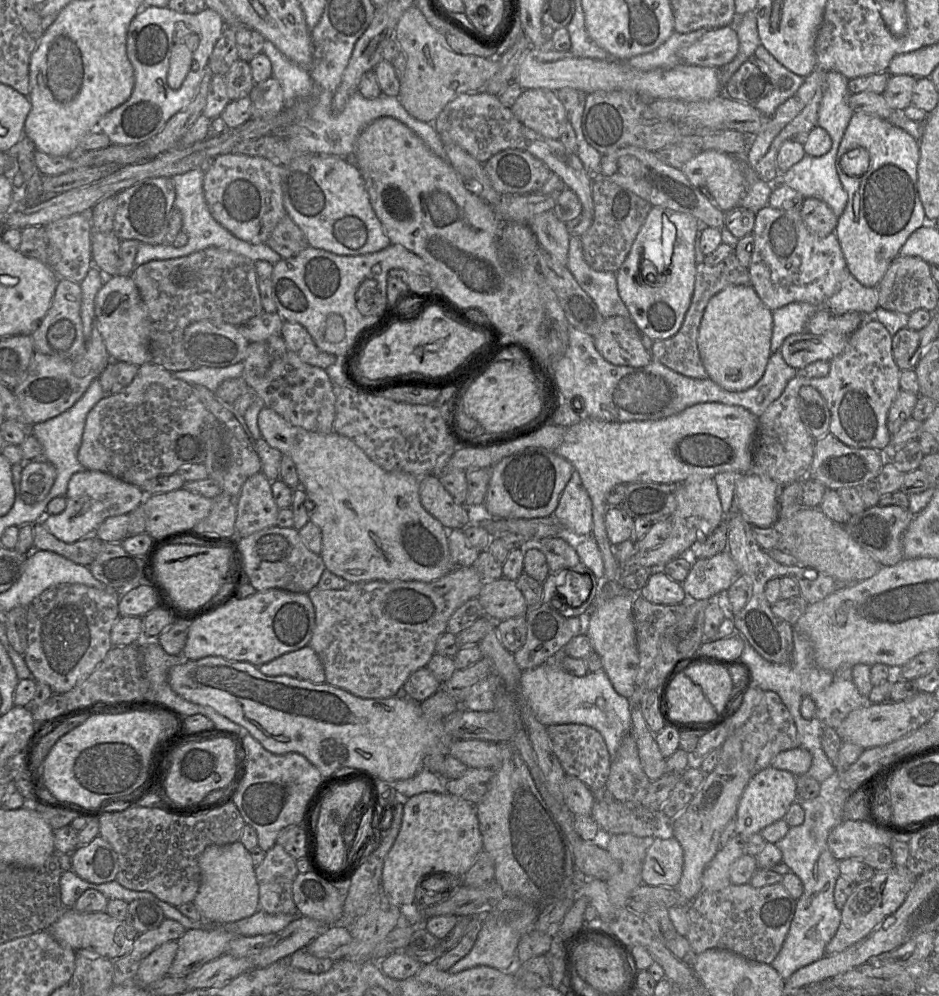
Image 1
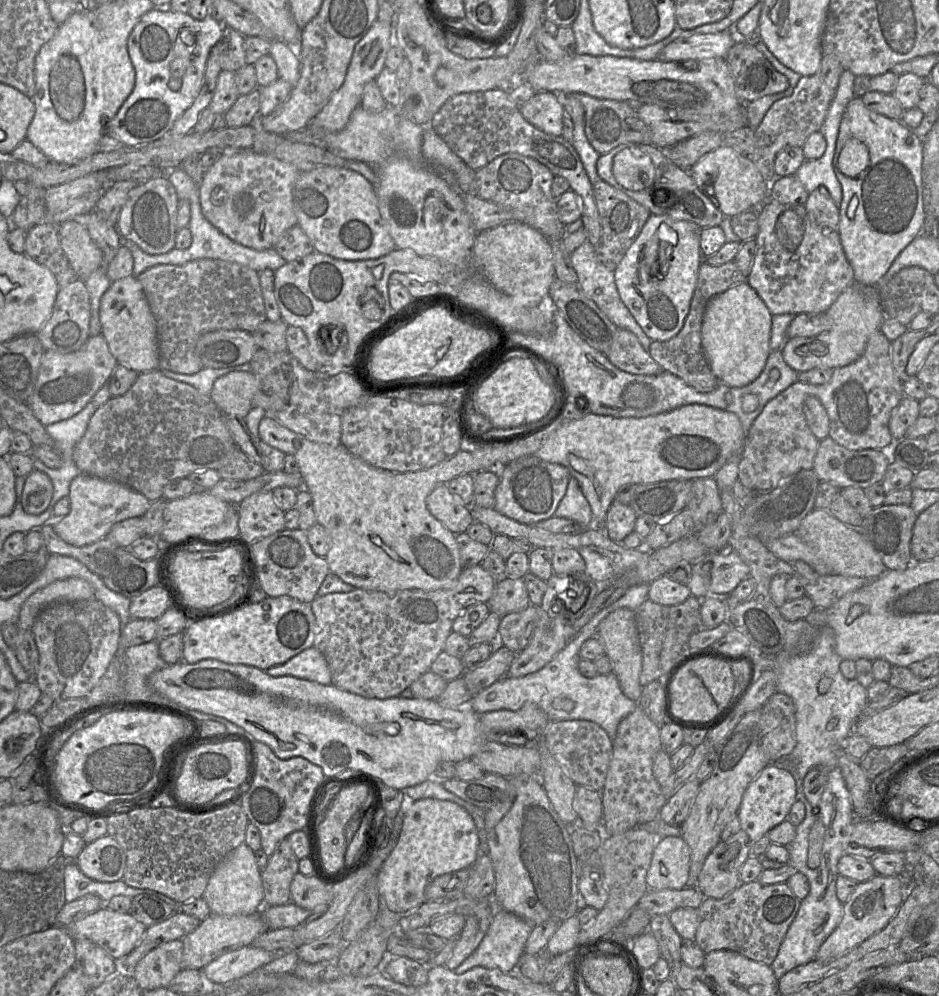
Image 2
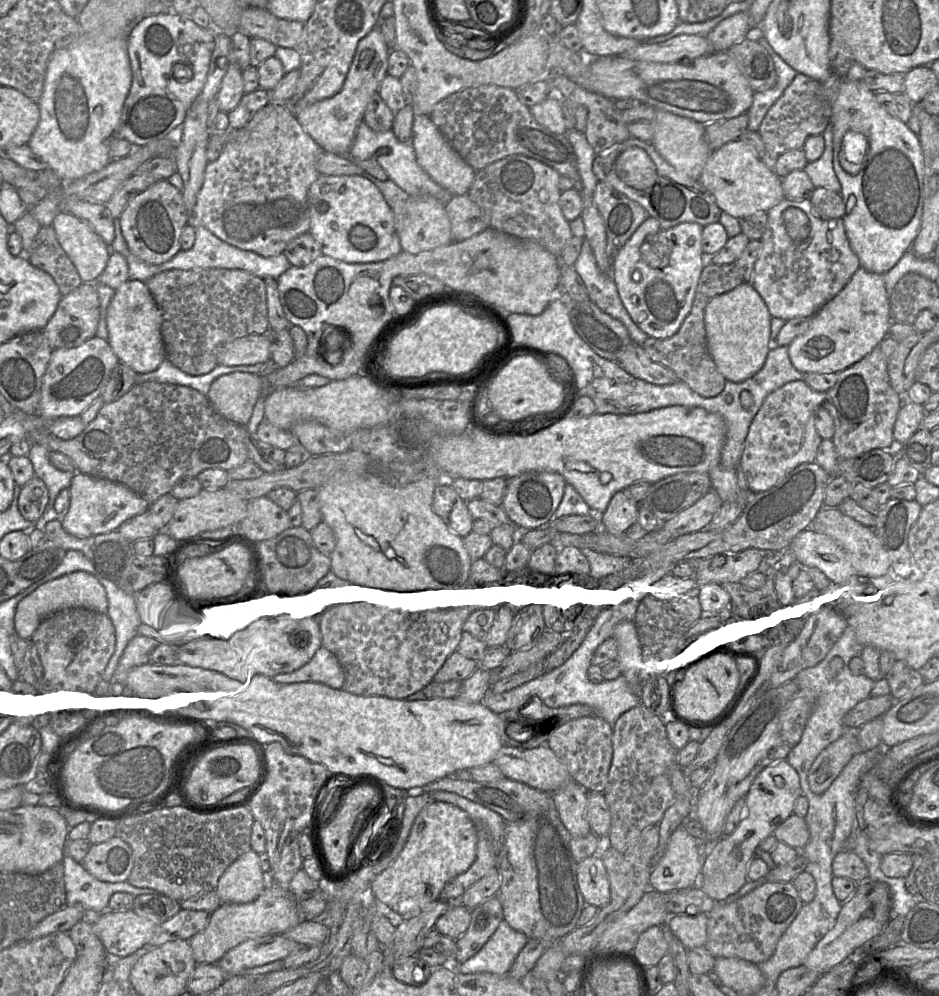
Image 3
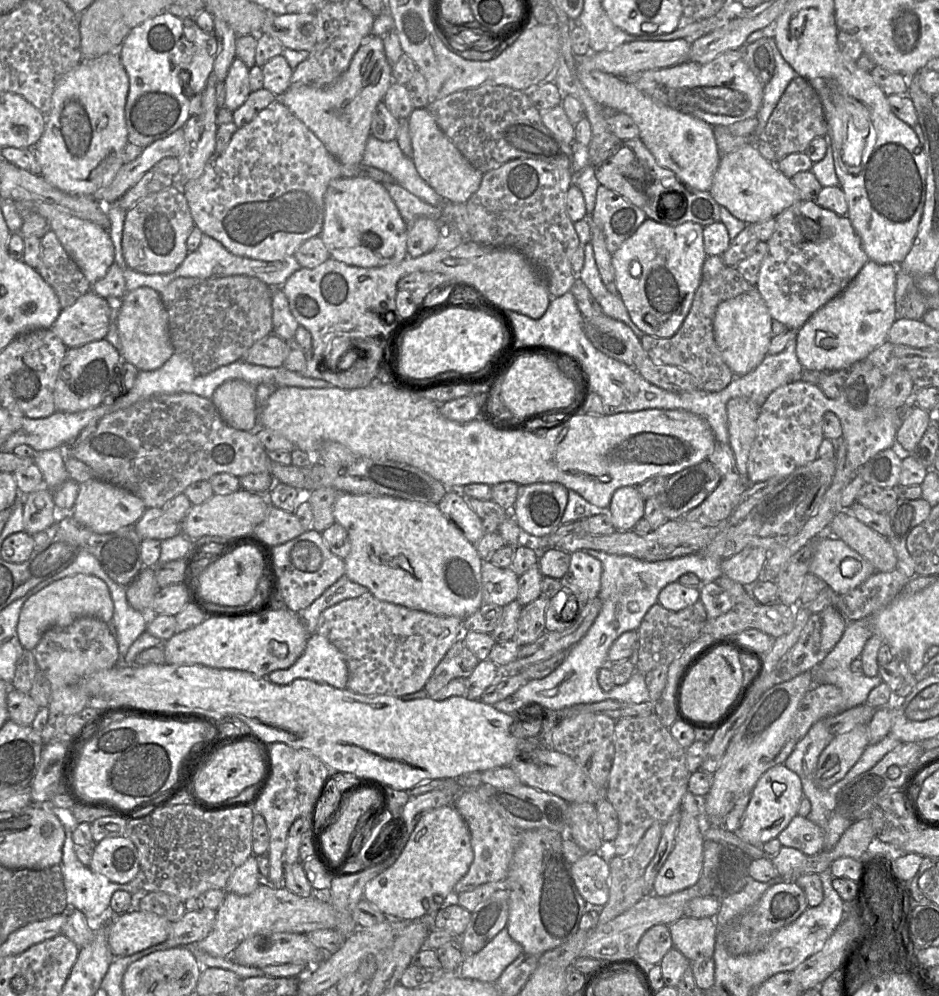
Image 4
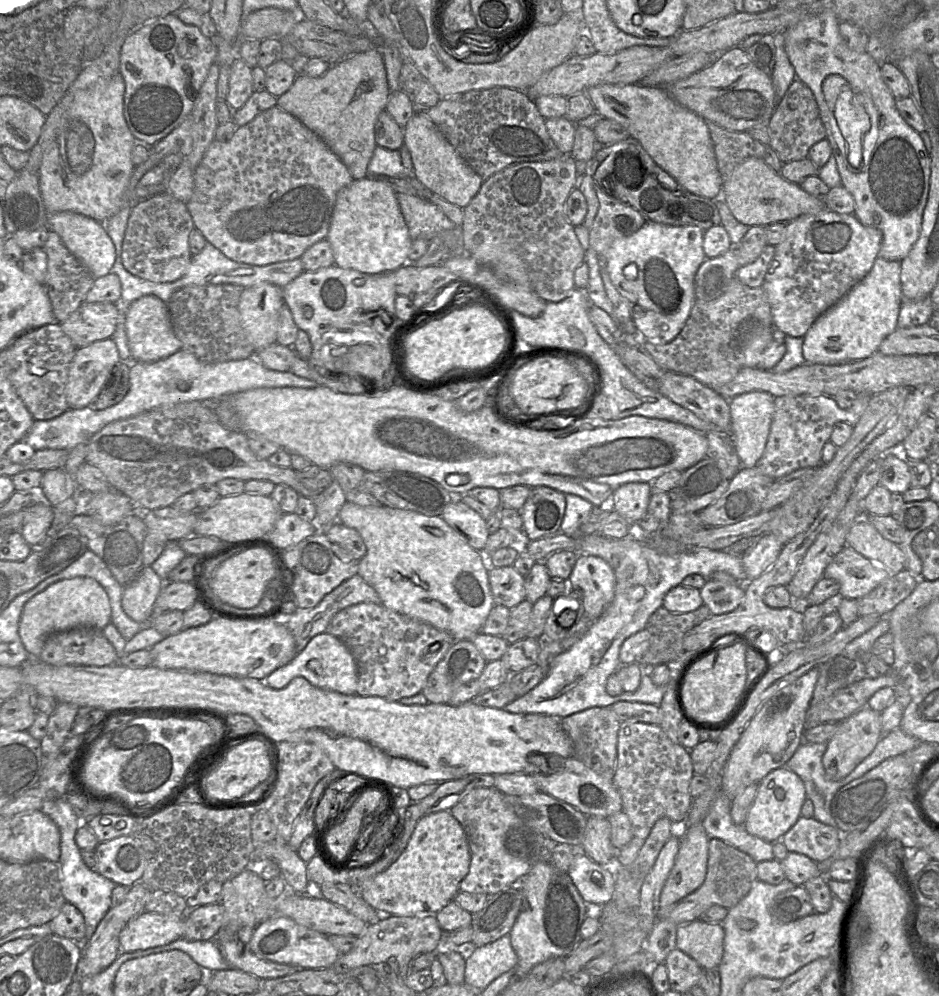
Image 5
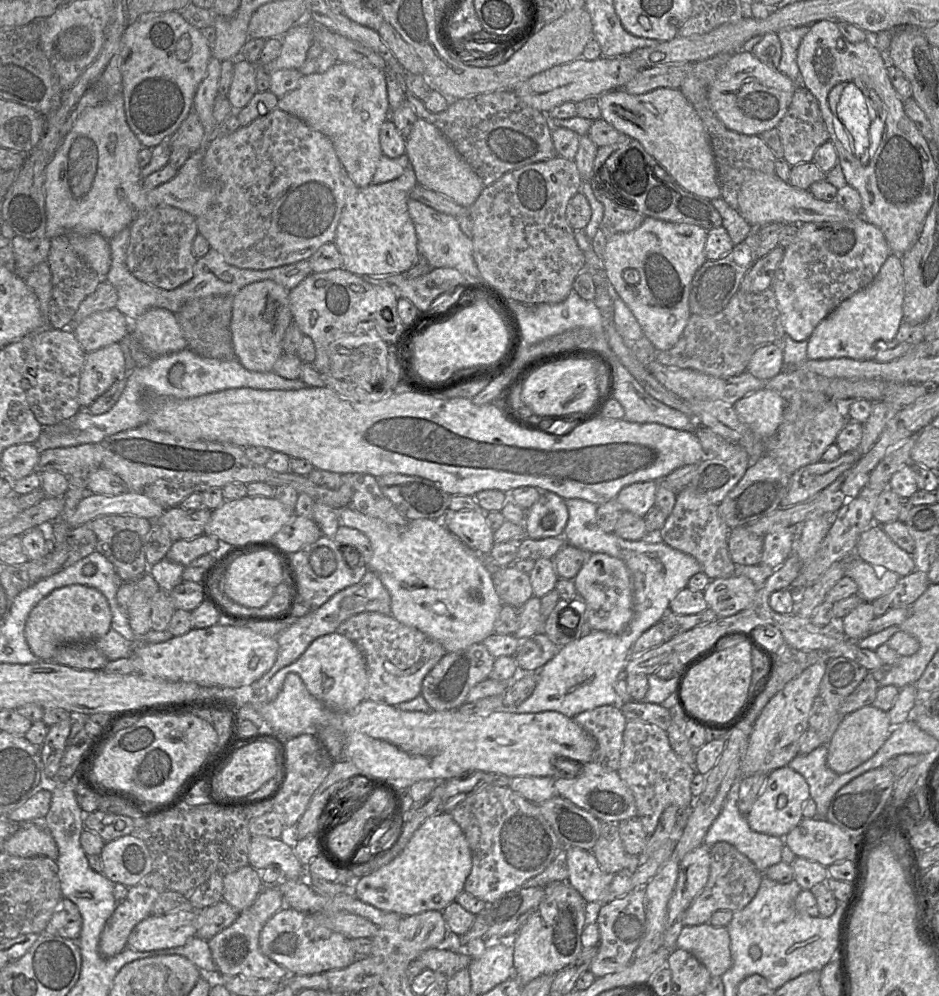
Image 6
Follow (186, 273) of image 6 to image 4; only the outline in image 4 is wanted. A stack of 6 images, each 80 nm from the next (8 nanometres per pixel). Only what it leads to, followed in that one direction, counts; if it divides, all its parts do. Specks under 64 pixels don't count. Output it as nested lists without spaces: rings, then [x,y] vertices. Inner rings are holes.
[[[178,185],[143,198],[126,211],[122,251],[128,267],[149,275],[173,272],[189,253],[186,240],[194,227],[187,199]]]

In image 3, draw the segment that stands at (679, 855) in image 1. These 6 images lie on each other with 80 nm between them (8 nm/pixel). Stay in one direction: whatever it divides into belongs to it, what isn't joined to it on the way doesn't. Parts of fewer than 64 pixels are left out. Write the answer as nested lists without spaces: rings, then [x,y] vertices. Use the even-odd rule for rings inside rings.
[[[682,825],[671,835],[665,853],[650,873],[650,888],[668,893],[698,885],[703,846]]]

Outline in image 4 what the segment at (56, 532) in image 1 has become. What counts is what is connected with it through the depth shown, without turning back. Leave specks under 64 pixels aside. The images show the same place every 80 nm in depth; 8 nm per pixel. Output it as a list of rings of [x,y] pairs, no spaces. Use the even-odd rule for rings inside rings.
[[[92,478],[79,484],[75,505],[69,513],[79,524],[91,531],[107,534],[129,525],[135,525],[147,509],[143,500],[129,490]]]

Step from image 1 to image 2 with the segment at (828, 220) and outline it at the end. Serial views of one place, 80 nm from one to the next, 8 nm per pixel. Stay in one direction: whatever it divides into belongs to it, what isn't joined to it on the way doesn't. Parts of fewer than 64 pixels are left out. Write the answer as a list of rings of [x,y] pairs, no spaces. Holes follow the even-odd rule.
[[[819,186],[812,191],[804,206],[812,222],[837,230],[840,207],[833,201],[826,187]]]

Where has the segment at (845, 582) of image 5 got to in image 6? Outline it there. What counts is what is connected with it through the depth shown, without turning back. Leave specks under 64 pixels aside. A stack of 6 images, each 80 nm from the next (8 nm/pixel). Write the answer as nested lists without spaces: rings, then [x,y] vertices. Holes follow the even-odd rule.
[[[859,558],[847,568],[846,576],[851,577],[858,586],[858,595],[863,602],[872,603],[888,594],[900,580],[897,573],[883,567],[871,565]]]

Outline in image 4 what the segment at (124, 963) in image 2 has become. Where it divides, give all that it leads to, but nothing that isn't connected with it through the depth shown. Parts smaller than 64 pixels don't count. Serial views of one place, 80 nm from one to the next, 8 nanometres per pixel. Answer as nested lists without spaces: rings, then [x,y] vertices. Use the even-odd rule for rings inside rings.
[[[212,909],[186,911],[180,920],[172,923],[170,935],[163,942],[163,950],[203,940],[213,930],[215,920],[216,911]]]

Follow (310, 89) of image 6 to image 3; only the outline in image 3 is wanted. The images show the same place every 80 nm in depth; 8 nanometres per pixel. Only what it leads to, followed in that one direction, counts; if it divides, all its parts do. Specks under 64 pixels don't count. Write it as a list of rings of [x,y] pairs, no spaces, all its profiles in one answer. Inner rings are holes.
[[[374,28],[359,41],[342,89],[330,98],[295,108],[295,117],[303,130],[324,151],[349,154],[357,128],[364,121],[366,107],[387,75],[389,51],[381,31]]]

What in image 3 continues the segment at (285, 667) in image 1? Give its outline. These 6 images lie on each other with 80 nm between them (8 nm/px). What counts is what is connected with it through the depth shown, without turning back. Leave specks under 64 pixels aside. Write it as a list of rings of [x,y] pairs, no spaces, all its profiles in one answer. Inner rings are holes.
[[[320,645],[312,658],[302,667],[292,672],[279,673],[272,679],[283,684],[311,681],[342,689],[345,674],[337,657]]]

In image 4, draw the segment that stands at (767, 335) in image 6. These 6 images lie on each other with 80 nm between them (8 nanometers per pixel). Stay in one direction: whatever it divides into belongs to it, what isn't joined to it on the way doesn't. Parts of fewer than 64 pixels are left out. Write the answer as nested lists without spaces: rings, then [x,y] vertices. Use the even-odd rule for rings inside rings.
[[[726,266],[717,275],[703,279],[695,292],[691,309],[683,324],[670,338],[658,338],[645,334],[641,344],[648,357],[655,363],[677,366],[689,373],[699,390],[720,392],[736,377],[724,362],[714,338],[713,320],[717,306],[755,288],[739,273],[736,267]]]

